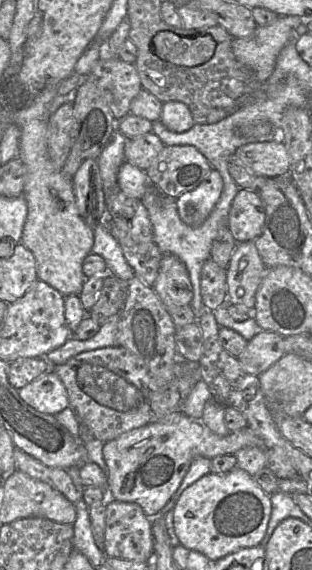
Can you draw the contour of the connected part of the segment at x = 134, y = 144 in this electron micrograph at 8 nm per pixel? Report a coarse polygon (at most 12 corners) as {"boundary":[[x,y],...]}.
{"boundary":[[153,132],[128,138],[125,161],[146,170],[165,145]]}

